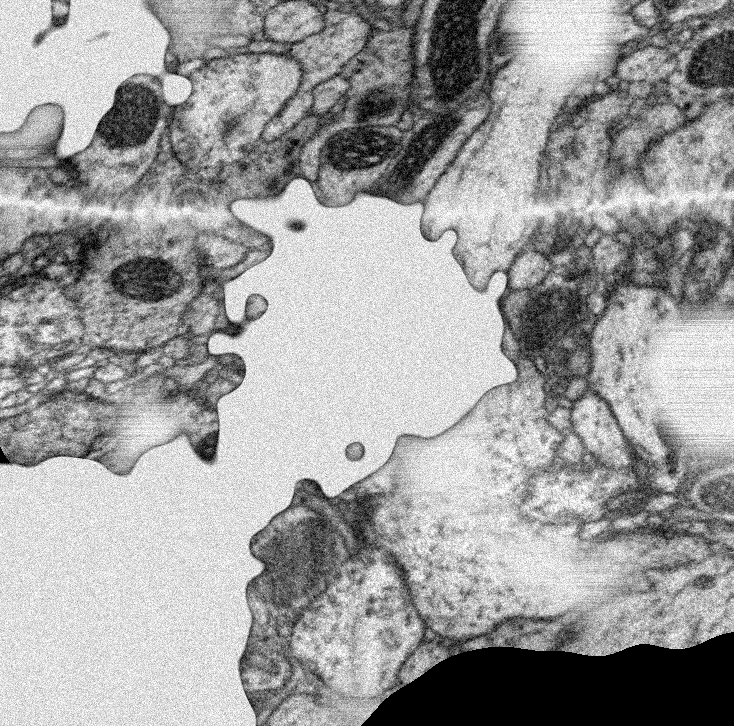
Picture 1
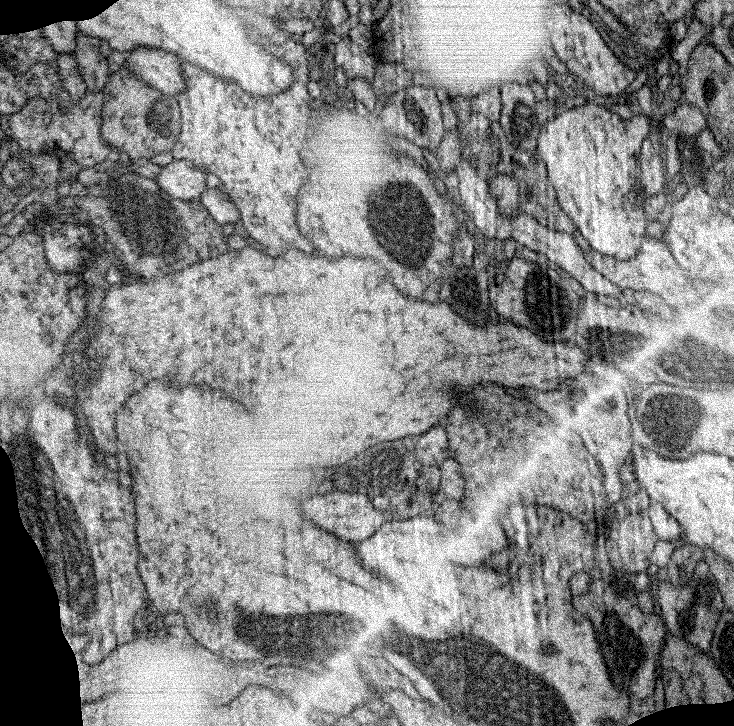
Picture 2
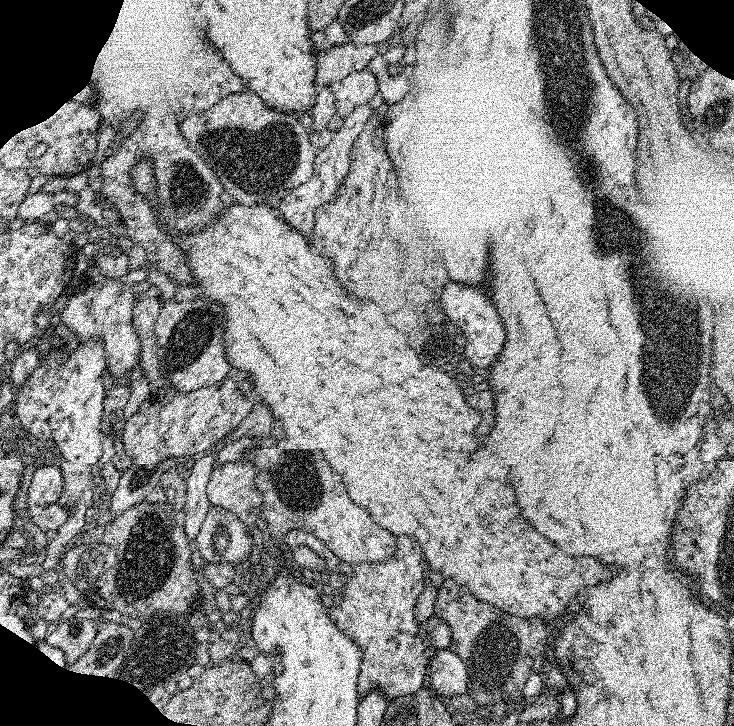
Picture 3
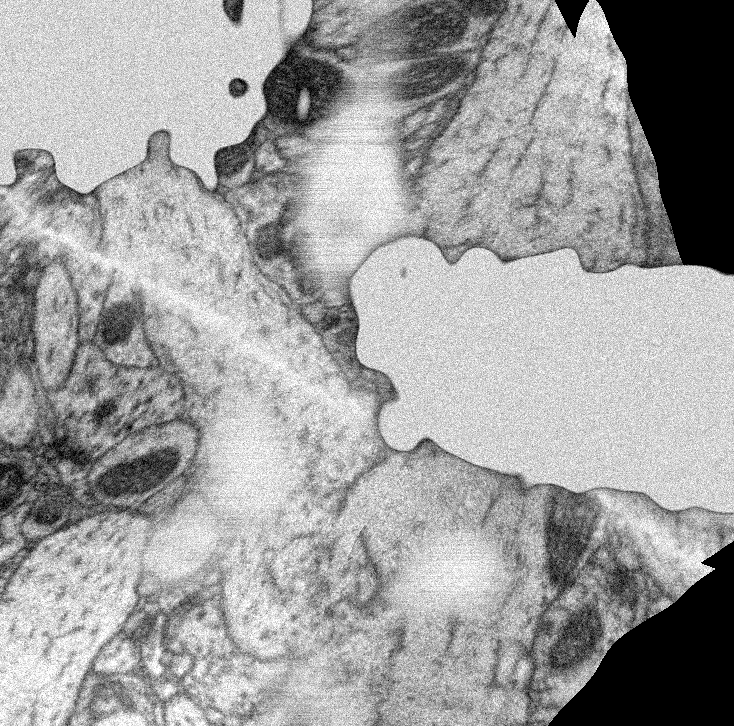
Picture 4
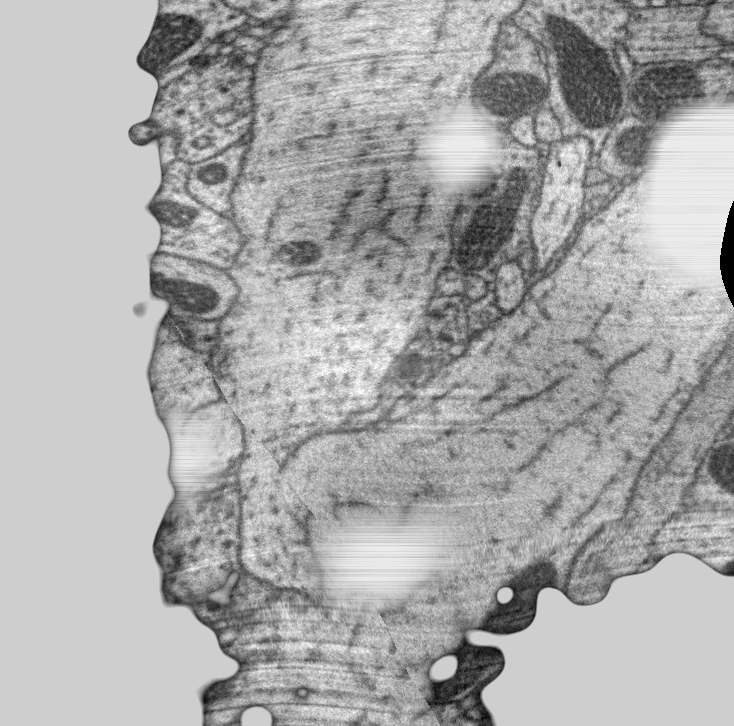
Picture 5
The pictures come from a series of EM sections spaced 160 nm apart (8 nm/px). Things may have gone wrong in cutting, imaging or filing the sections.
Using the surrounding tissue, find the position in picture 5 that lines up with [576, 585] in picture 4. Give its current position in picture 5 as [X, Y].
[464, 698]

